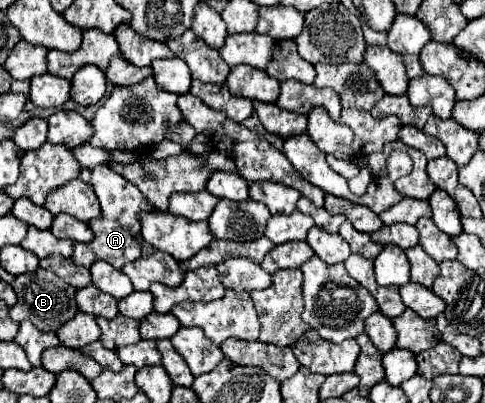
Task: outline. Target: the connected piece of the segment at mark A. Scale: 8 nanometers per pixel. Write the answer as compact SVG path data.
M100 164L92 168L92 180L90 184L94 186L94 192L100 200L102 206L102 214L100 218L94 218L94 222L88 222L88 226L94 232L94 240L88 244L78 244L74 242L74 252L72 252L72 260L78 266L90 268L94 260L104 260L108 264L112 264L114 268L122 268L124 264L140 258L140 244L142 244L142 234L140 234L140 224L138 224L138 214L142 210L156 210L152 208L146 198L142 198L142 194L130 184L126 182L126 178L122 178L120 174L114 174L114 170L108 164Z

